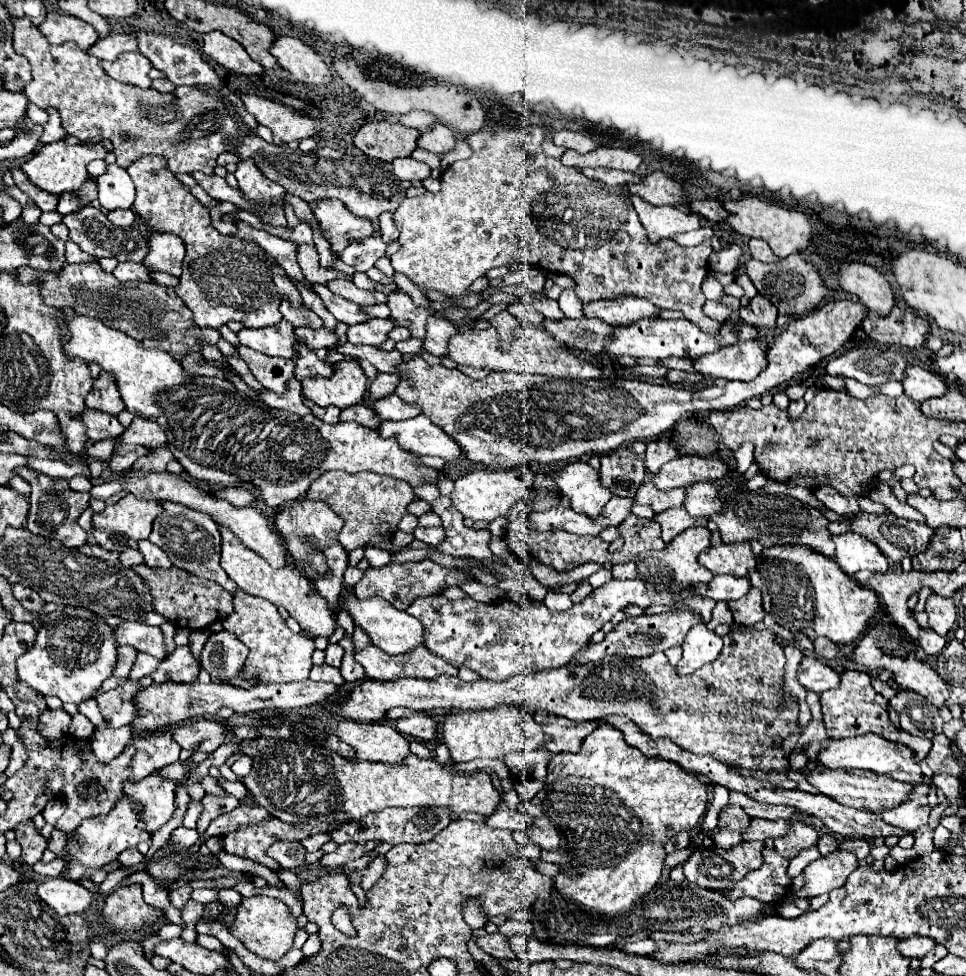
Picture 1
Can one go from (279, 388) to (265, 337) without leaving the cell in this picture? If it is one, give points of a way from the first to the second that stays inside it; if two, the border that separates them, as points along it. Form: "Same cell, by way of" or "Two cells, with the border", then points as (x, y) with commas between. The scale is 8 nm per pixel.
Two cells, with the border (241, 345), (247, 346), (248, 348), (253, 348), (258, 352), (262, 352), (262, 354), (267, 354), (268, 356), (285, 359), (295, 358)

